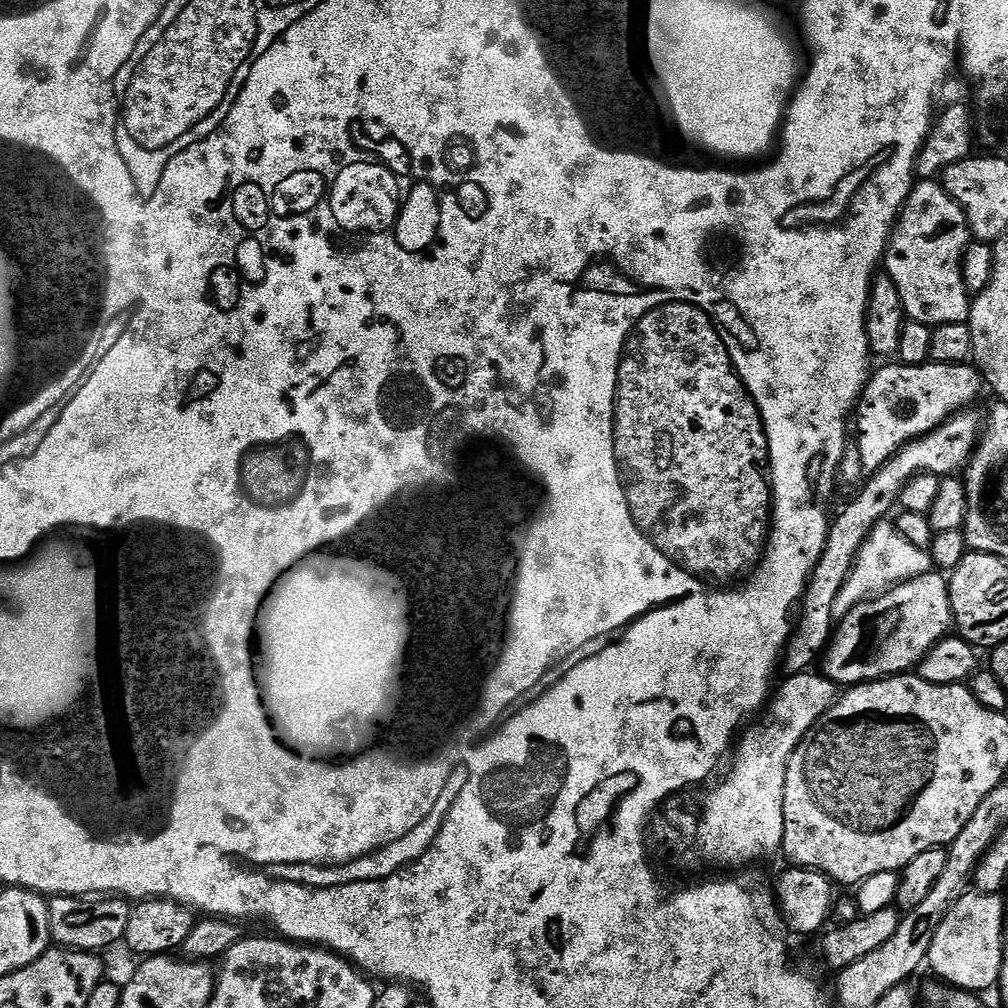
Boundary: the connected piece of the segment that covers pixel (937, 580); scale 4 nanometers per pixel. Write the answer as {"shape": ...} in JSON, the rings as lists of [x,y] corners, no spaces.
{"shape":[[[933,570],[913,580],[907,580],[888,592],[883,592],[876,599],[868,600],[850,610],[850,614],[844,616],[835,627],[834,635],[822,657],[823,675],[837,686],[855,686],[911,673],[924,660],[925,654],[953,631],[948,582],[947,575]]]}

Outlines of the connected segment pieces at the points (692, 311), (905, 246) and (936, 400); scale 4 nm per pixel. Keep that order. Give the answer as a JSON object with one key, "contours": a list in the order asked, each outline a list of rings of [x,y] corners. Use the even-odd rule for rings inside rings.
{"contours":[[[[660,300],[660,304],[652,304],[652,308],[644,308],[632,324],[628,324],[628,332],[624,332],[624,340],[620,340],[620,352],[616,352],[616,380],[612,380],[612,468],[616,468],[616,484],[620,484],[620,496],[624,496],[624,508],[628,508],[628,520],[632,520],[632,528],[636,528],[636,536],[660,556],[660,560],[668,560],[676,572],[684,572],[688,580],[696,580],[700,588],[704,588],[704,596],[712,592],[712,596],[744,596],[744,588],[760,576],[760,568],[764,568],[764,560],[772,556],[772,536],[776,536],[776,464],[772,464],[772,436],[768,436],[768,420],[764,420],[764,408],[760,408],[760,400],[756,400],[756,392],[752,392],[752,384],[744,380],[744,372],[740,372],[740,364],[736,364],[736,356],[732,356],[732,348],[728,348],[728,340],[724,340],[724,328],[720,328],[720,320],[716,316],[728,316],[728,308],[736,308],[736,304],[728,304],[728,300],[720,300],[720,304],[696,304],[696,300]]],[[[917,179],[912,185],[904,208],[896,218],[892,228],[892,236],[888,239],[888,251],[882,261],[883,271],[898,286],[898,294],[902,294],[902,306],[907,319],[917,320],[929,326],[949,324],[950,322],[965,323],[972,310],[972,300],[964,285],[964,256],[969,244],[973,243],[972,231],[966,222],[966,214],[954,198],[950,198],[939,179]]],[[[890,362],[871,373],[857,405],[859,454],[865,473],[878,471],[886,461],[910,441],[925,436],[950,416],[969,407],[984,390],[978,368],[967,364],[929,362],[917,367]]]]}

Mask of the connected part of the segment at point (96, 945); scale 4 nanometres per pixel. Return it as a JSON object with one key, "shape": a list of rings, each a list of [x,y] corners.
{"shape":[[[54,896],[48,900],[48,921],[50,936],[61,948],[73,948],[75,952],[103,953],[103,948],[111,944],[119,945],[126,934],[126,926],[130,923],[133,905],[124,898],[89,898],[87,896]]]}

